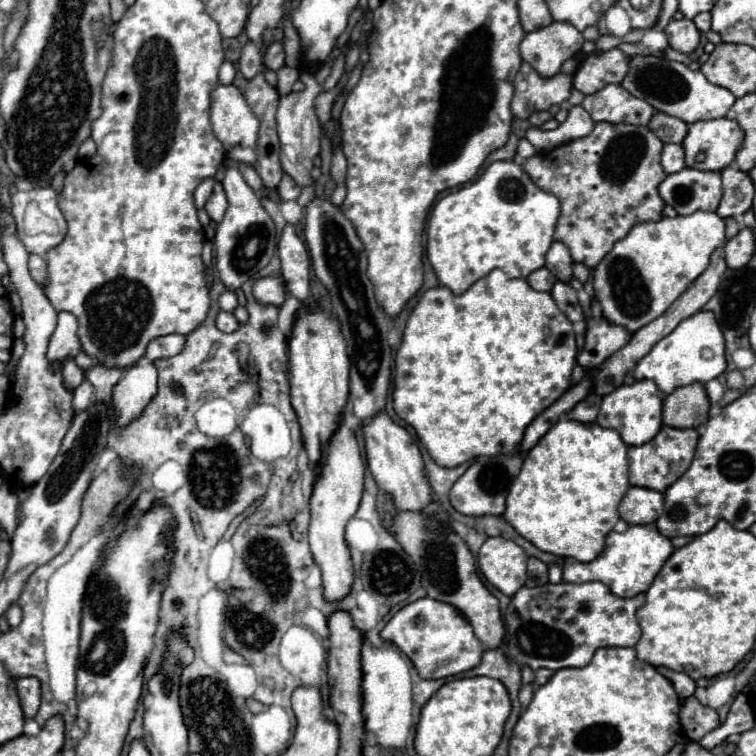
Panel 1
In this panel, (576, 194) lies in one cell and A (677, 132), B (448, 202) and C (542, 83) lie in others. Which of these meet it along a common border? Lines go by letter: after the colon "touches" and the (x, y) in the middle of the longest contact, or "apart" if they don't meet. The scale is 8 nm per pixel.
A: touches (655, 134)
B: touches (544, 191)
C: apart

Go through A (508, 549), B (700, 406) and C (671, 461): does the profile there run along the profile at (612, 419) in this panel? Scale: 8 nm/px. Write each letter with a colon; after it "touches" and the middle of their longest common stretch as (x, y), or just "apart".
A: apart
B: touches (661, 410)
C: touches (647, 441)

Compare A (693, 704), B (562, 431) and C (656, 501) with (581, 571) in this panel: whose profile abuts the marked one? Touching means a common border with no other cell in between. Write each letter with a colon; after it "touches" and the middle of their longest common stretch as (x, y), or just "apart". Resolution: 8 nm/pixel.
A: apart
B: touches (595, 557)
C: touches (642, 524)

